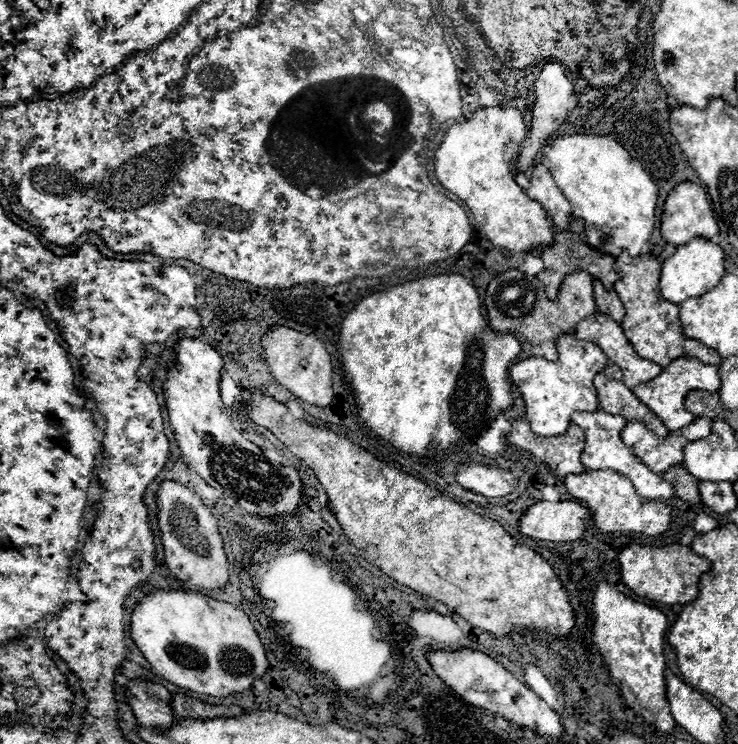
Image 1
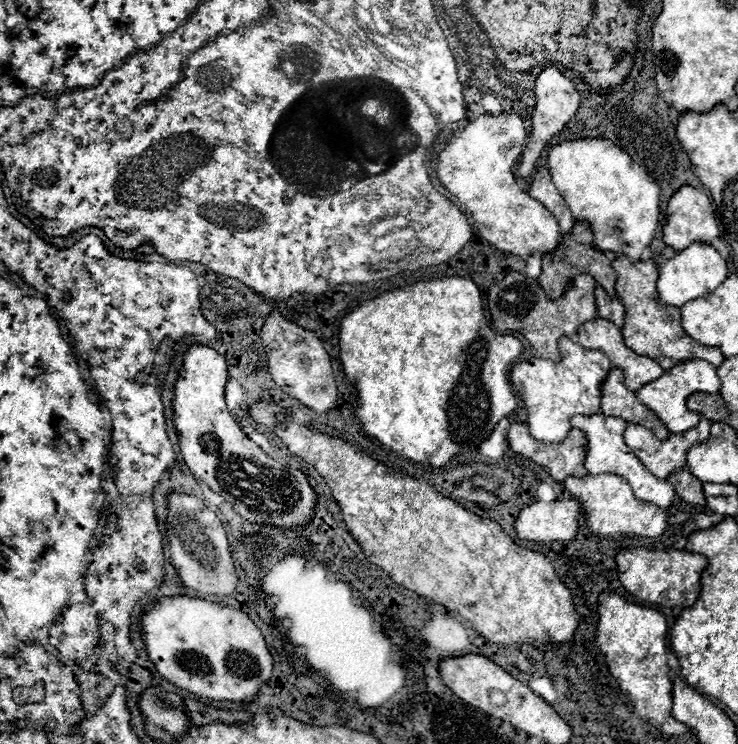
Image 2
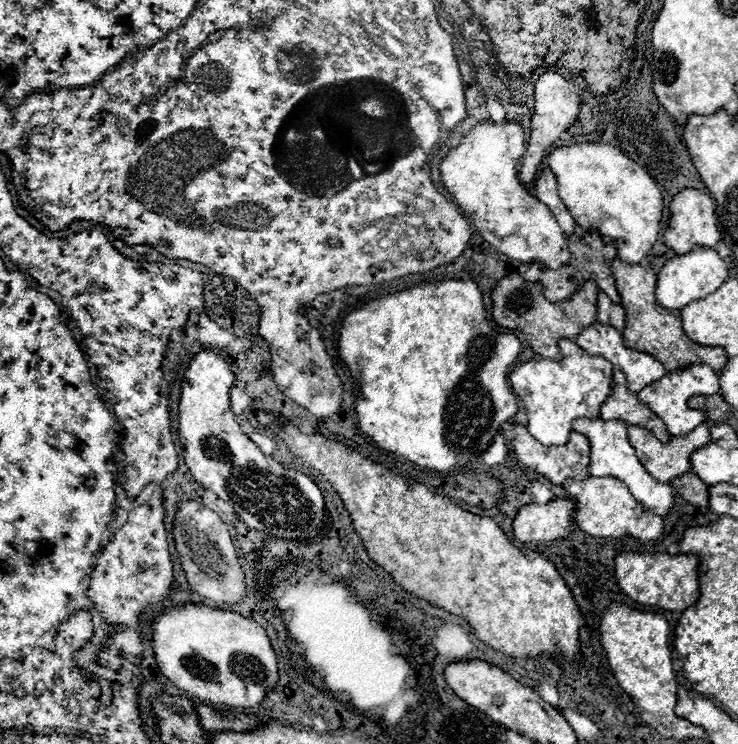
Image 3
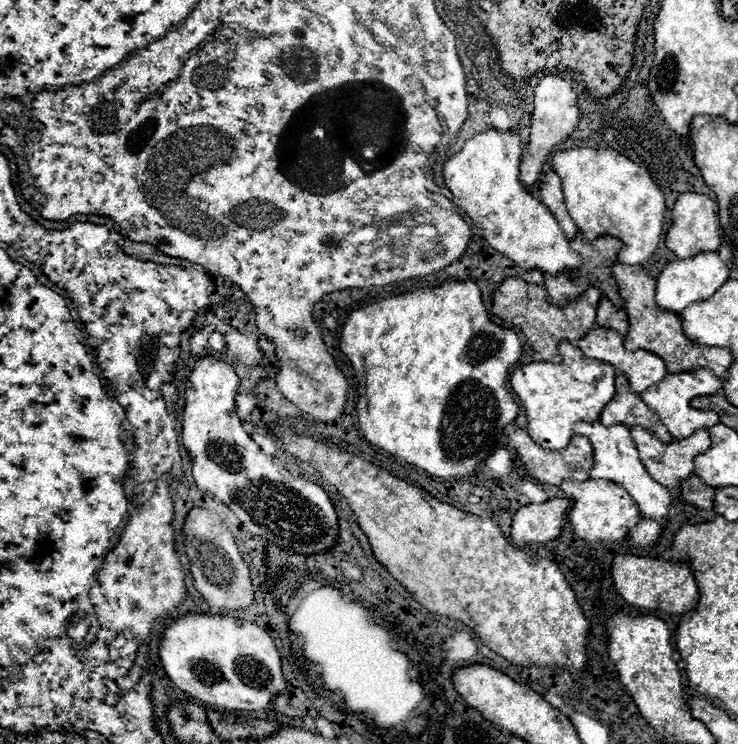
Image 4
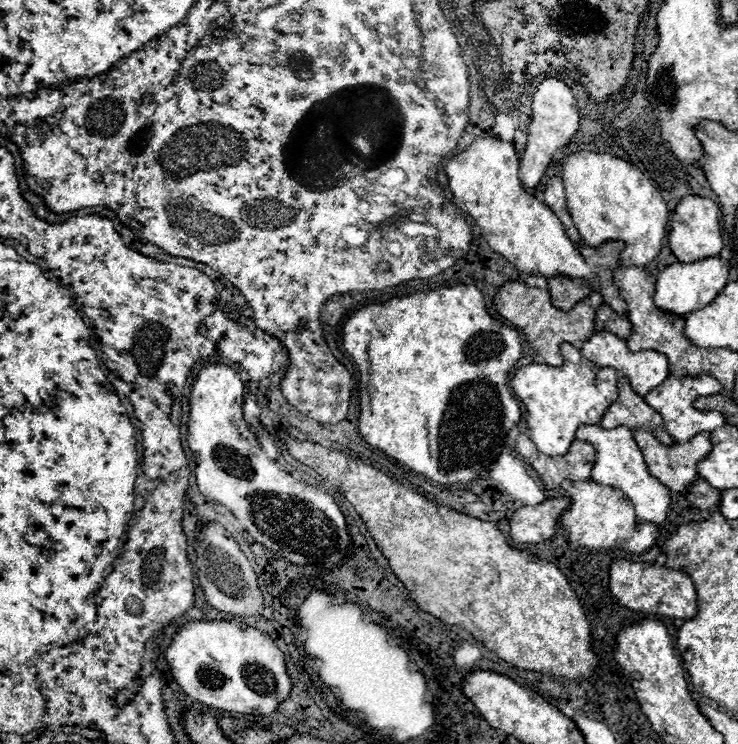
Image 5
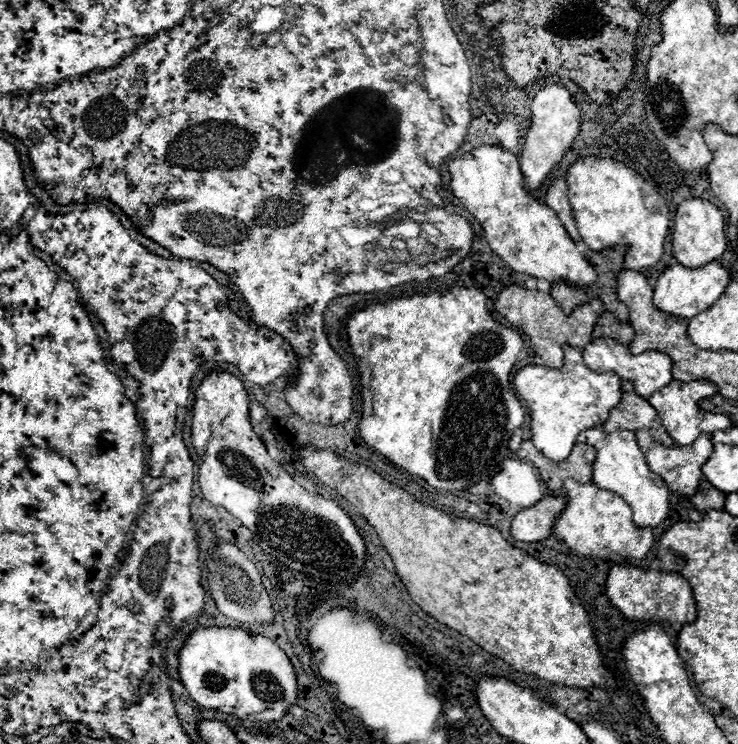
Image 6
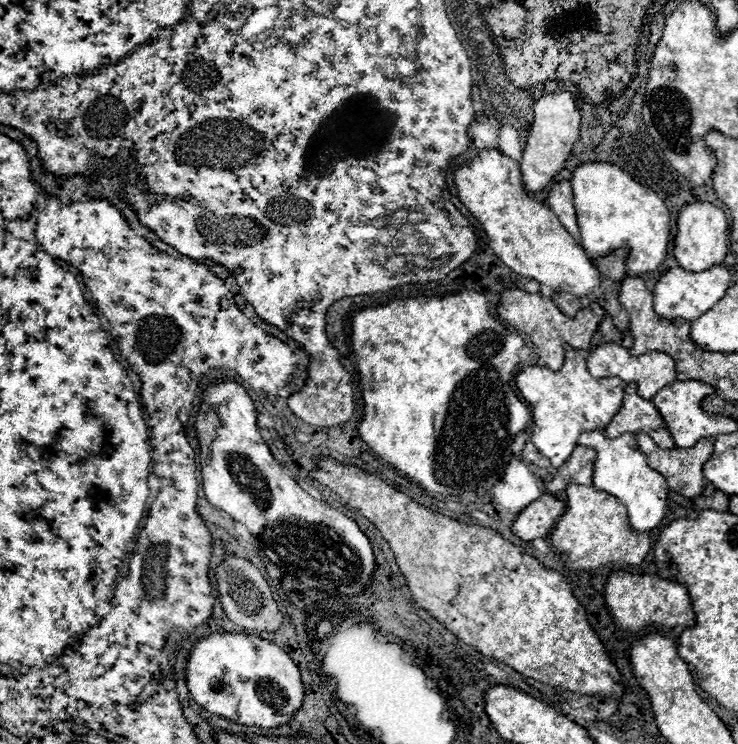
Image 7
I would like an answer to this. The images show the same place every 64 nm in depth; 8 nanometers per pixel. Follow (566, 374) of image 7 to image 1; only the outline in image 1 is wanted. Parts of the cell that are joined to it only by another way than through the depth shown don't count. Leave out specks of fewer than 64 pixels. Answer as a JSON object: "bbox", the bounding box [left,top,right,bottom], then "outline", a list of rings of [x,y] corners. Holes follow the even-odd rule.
{"bbox":[510,334,608,436],"outline":[[[570,334],[558,338],[558,360],[548,362],[542,356],[526,358],[510,368],[510,380],[518,386],[526,404],[526,420],[538,436],[558,436],[570,426],[570,416],[576,410],[594,412],[598,408],[598,394],[592,384],[594,376],[608,366],[608,358],[596,344],[584,344]]]}

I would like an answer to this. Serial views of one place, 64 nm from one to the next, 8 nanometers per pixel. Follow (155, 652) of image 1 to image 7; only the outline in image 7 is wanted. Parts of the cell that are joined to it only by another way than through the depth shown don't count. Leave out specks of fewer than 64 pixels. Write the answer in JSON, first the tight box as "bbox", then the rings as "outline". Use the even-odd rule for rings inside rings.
{"bbox":[186,632,302,728],"outline":[[[214,632],[196,640],[186,662],[186,684],[196,704],[228,720],[272,728],[286,724],[302,706],[300,670],[274,642],[260,636]]]}

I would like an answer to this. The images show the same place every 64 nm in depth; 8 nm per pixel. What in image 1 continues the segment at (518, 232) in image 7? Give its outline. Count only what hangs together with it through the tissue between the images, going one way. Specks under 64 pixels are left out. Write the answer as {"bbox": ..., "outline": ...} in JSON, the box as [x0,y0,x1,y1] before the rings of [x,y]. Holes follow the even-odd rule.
{"bbox":[434,106,554,252],"outline":[[[506,106],[480,108],[470,120],[448,128],[434,154],[438,182],[468,204],[476,226],[494,246],[514,252],[526,252],[540,244],[550,246],[554,240],[552,220],[536,200],[526,196],[510,172],[510,162],[518,156],[524,138],[526,124],[520,110]]]}

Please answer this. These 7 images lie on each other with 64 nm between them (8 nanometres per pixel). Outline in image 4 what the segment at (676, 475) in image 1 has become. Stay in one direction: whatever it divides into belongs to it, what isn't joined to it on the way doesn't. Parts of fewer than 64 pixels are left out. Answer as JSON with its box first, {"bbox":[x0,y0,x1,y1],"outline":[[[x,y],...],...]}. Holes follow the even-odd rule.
{"bbox":[680,476,714,508],"outline":[[[690,476],[680,482],[680,494],[684,500],[698,508],[712,508],[714,504],[714,488],[704,484],[698,476]]]}

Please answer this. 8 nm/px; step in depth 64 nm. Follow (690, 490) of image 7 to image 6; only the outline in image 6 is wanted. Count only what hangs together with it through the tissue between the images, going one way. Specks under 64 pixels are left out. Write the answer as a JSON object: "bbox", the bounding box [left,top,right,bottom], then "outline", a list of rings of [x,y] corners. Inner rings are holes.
{"bbox":[634,430,712,496],"outline":[[[636,430],[634,434],[636,434],[636,440],[638,440],[640,450],[642,450],[644,456],[646,456],[646,462],[648,462],[650,470],[652,470],[654,474],[658,474],[658,476],[666,482],[666,486],[668,486],[670,490],[674,490],[674,492],[678,492],[678,494],[684,494],[684,496],[692,496],[692,494],[696,492],[696,486],[698,486],[700,480],[702,480],[702,470],[700,470],[700,468],[702,468],[702,464],[710,458],[710,454],[712,454],[712,440],[710,440],[710,436],[708,436],[708,434],[698,436],[698,438],[694,440],[694,444],[690,444],[690,446],[664,448],[662,444],[658,444],[658,442],[650,436],[648,430]]]}

